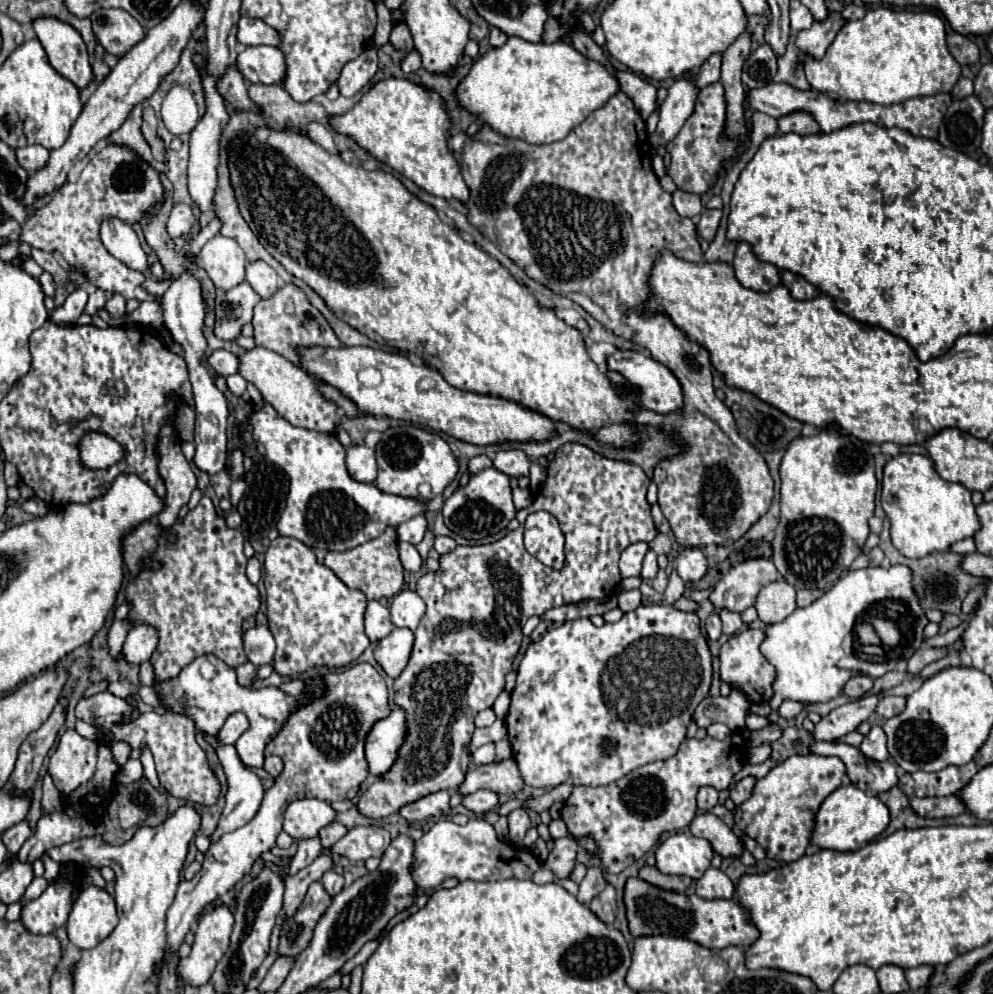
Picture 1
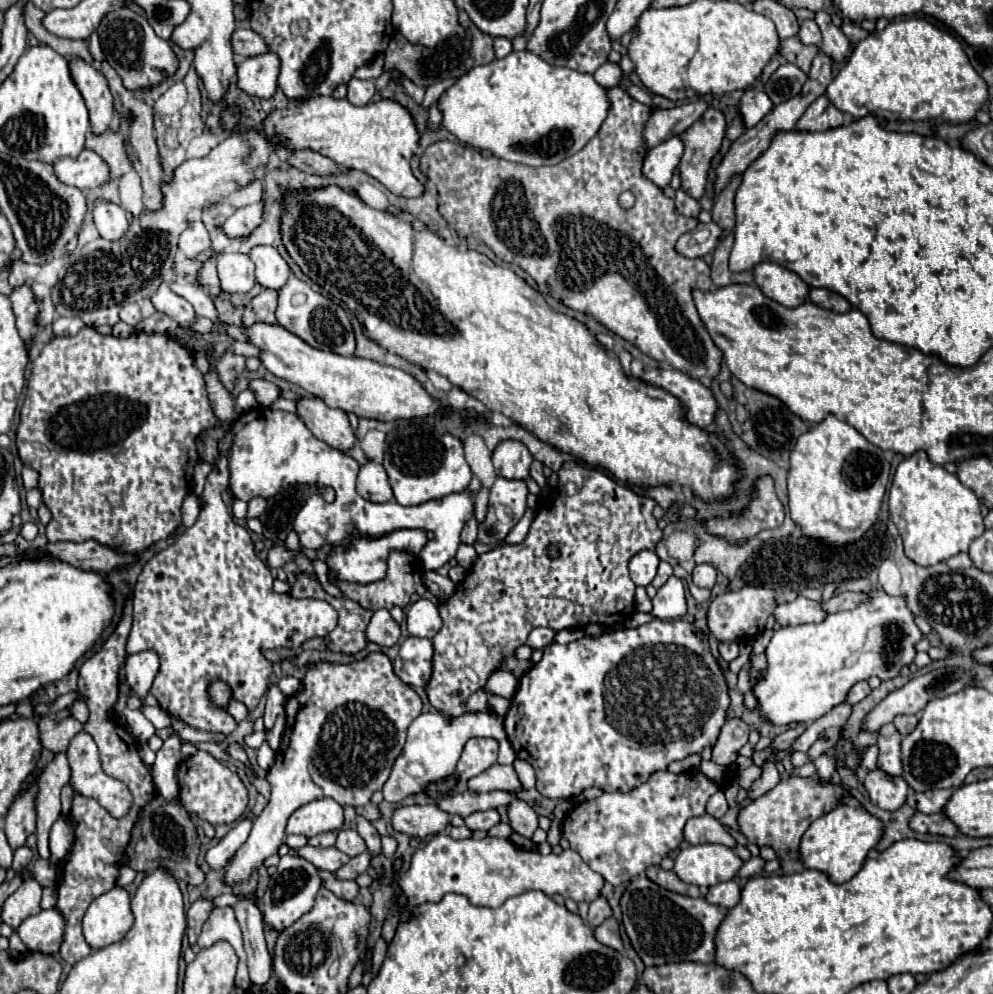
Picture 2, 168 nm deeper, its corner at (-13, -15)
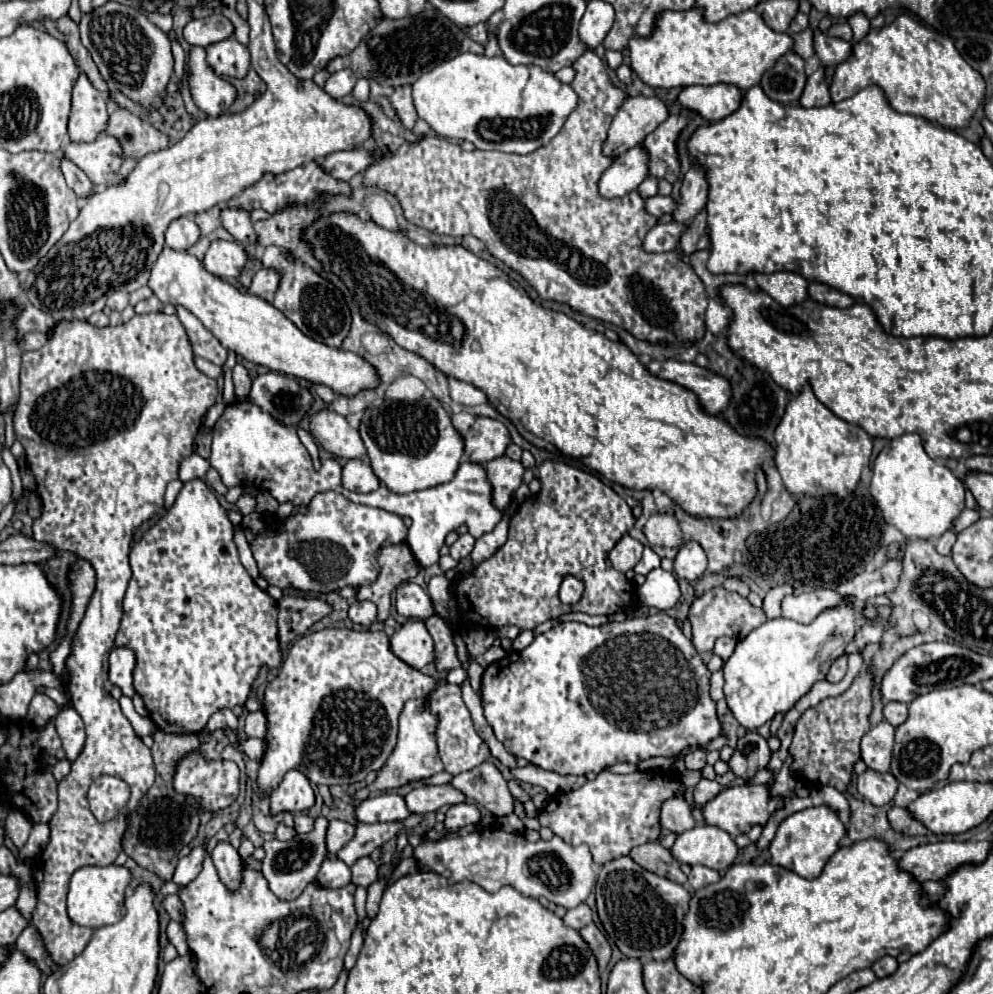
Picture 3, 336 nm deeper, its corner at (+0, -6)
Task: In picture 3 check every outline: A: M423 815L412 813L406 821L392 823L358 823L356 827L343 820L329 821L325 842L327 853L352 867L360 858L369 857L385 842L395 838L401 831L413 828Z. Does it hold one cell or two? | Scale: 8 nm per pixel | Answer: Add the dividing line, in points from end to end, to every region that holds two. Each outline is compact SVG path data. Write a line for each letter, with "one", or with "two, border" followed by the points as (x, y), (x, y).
A: two, border (355, 827), (351, 838), (334, 856)

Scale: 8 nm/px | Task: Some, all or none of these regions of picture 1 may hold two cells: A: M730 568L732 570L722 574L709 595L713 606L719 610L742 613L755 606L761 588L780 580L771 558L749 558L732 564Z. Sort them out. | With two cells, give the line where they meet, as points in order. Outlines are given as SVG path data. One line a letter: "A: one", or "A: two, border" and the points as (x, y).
A: one

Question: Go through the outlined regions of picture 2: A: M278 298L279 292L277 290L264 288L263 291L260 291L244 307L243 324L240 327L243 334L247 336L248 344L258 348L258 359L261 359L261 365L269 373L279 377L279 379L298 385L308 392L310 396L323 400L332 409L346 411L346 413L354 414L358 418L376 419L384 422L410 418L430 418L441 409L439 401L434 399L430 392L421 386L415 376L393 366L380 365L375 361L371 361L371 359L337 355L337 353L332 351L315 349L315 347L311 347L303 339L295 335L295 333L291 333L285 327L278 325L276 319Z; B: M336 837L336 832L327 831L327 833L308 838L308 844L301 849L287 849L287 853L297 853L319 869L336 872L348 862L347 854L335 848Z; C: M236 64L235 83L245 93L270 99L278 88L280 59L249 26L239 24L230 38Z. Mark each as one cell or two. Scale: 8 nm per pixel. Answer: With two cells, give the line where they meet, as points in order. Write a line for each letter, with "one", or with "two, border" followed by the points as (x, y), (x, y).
A: two, border (276, 322), (258, 321), (249, 325), (243, 324)
B: two, border (307, 844), (323, 847), (334, 846)
C: two, border (269, 50), (253, 55), (237, 61)

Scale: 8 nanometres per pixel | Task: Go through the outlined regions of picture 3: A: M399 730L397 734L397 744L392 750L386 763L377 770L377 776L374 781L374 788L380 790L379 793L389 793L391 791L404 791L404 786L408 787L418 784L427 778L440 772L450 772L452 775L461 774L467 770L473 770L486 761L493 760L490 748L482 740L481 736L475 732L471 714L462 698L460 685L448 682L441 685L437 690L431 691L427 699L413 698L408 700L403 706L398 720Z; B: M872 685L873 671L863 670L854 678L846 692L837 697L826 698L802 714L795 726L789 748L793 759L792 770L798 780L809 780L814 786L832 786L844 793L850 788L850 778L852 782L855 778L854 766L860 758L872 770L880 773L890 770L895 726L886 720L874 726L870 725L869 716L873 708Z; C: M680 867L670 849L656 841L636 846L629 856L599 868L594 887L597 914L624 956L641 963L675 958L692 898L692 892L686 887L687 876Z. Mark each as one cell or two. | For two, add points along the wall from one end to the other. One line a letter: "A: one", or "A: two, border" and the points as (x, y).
A: two, border (427, 699), (430, 710), (439, 720), (435, 740), (444, 770)
B: two, border (871, 726), (862, 735), (860, 741), (861, 757)
C: two, border (629, 854), (645, 869), (682, 883), (685, 886)

